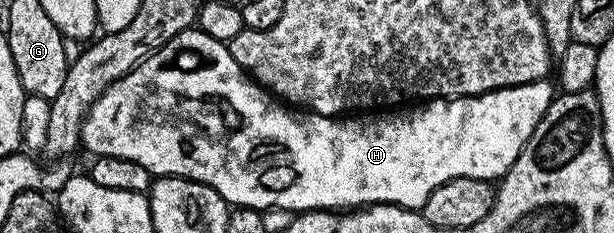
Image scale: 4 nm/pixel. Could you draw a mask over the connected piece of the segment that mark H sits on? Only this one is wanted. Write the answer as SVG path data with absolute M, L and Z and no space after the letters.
M190 28L173 36L168 43L144 58L127 75L105 88L102 96L87 111L87 119L83 121L81 146L84 151L87 149L91 156L117 156L125 160L133 160L137 164L141 164L141 168L145 168L152 176L191 178L194 182L200 182L216 190L224 202L232 207L248 206L260 212L272 208L294 212L308 210L347 212L352 208L366 208L382 204L384 206L401 206L404 210L419 210L438 186L454 178L502 179L507 169L517 160L517 156L529 140L529 136L533 136L533 128L537 128L537 124L543 119L545 112L557 97L556 87L552 83L551 87L549 83L550 81L540 80L520 86L506 86L504 90L490 90L487 94L476 94L470 98L427 100L422 104L412 105L415 107L405 111L404 114L383 112L380 113L383 114L380 118L360 117L363 118L360 122L343 122L326 114L310 112L304 113L302 115L304 118L298 118L294 114L294 112L296 113L294 109L280 104L258 82L249 80L248 75L237 64L237 60L233 60L233 56L224 43L213 40L213 36L209 36L204 30Z

